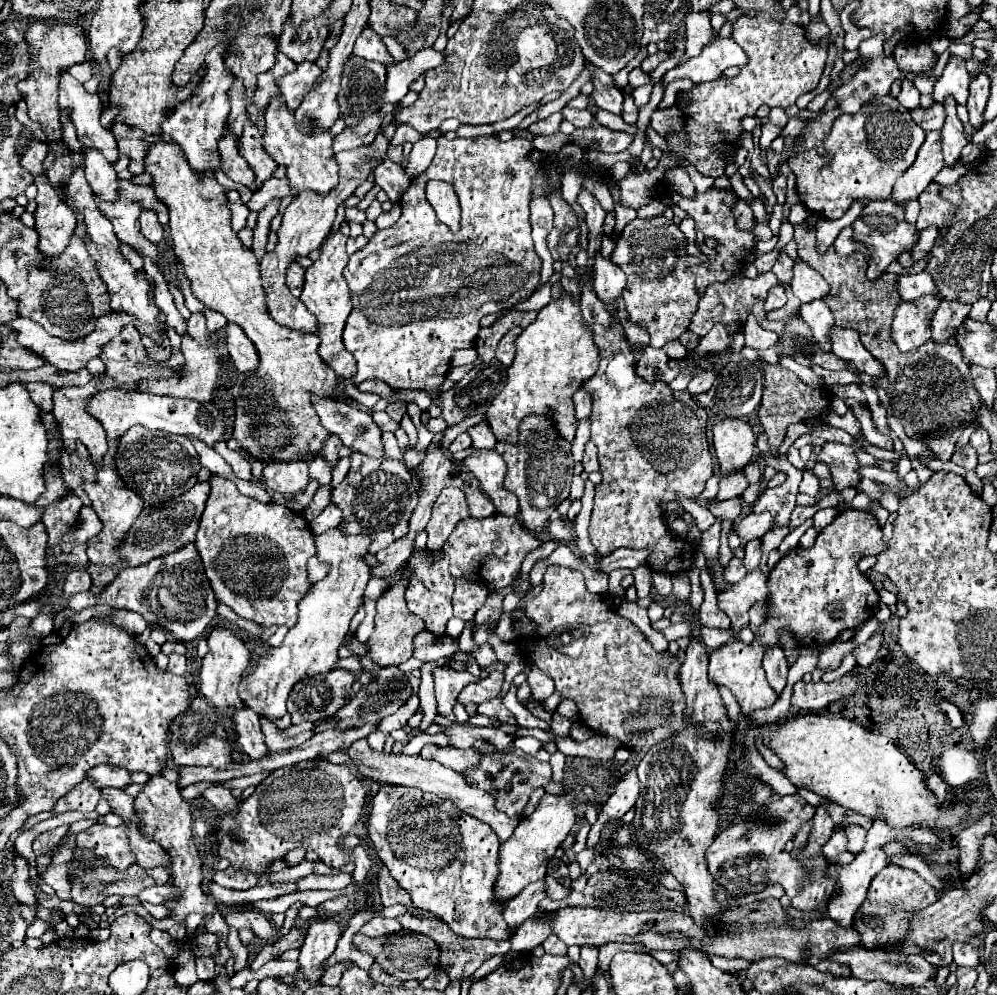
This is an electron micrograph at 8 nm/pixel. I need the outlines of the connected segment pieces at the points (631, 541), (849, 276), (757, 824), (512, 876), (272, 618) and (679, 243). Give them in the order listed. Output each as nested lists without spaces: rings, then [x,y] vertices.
[[[611,317],[611,329],[603,329],[603,325],[593,325],[593,339],[599,347],[599,369],[593,377],[589,377],[583,387],[593,397],[593,409],[591,409],[591,441],[599,449],[599,463],[601,463],[601,475],[603,481],[595,487],[595,507],[591,513],[591,525],[589,525],[589,539],[595,545],[595,549],[605,557],[617,547],[631,547],[631,549],[643,549],[649,547],[651,555],[647,559],[649,567],[653,571],[661,573],[679,573],[693,565],[693,549],[687,541],[675,537],[663,519],[663,509],[659,507],[659,499],[673,501],[677,497],[697,497],[705,481],[713,473],[713,459],[709,455],[707,445],[707,413],[699,405],[697,399],[693,399],[687,391],[671,391],[665,383],[647,383],[635,373],[635,355],[627,341],[625,329],[621,327],[619,319]]]
[[[807,221],[795,225],[799,257],[807,261],[815,271],[819,271],[831,287],[823,301],[831,309],[835,323],[839,327],[857,329],[863,347],[875,359],[879,359],[881,365],[885,365],[885,377],[889,381],[885,391],[889,395],[889,409],[893,417],[897,417],[905,427],[917,433],[917,437],[925,441],[941,461],[951,461],[955,441],[977,419],[981,407],[981,397],[971,377],[971,365],[953,341],[947,341],[943,345],[927,341],[925,345],[921,345],[921,349],[901,353],[899,347],[891,341],[889,329],[893,311],[901,301],[899,293],[895,291],[895,275],[887,273],[877,277],[875,281],[869,281],[865,275],[863,253],[855,251],[847,257],[841,257],[835,253],[833,247],[829,247],[825,253],[819,253],[815,233],[817,227],[809,225]]]
[[[785,795],[777,801],[773,801],[767,809],[769,819],[781,819],[783,823],[777,827],[763,825],[759,819],[757,821],[743,821],[735,823],[727,829],[721,831],[705,851],[705,861],[709,873],[715,877],[723,889],[729,893],[759,893],[761,889],[769,885],[781,885],[785,889],[785,895],[791,899],[797,895],[797,889],[809,881],[809,873],[800,862],[793,859],[791,855],[783,853],[783,847],[789,839],[793,839],[807,819],[815,815],[815,807],[809,805],[800,795]]]
[[[545,795],[541,799],[537,811],[533,815],[525,817],[517,825],[513,837],[499,845],[499,859],[497,859],[499,875],[497,875],[493,891],[501,903],[507,903],[515,895],[519,895],[529,883],[535,883],[545,877],[549,859],[555,855],[557,847],[563,843],[563,839],[569,835],[571,827],[577,821],[577,815],[573,811],[573,801],[575,799],[571,795],[563,795],[563,797]]]
[[[211,475],[211,493],[201,515],[195,547],[205,565],[205,575],[215,591],[217,601],[229,605],[239,617],[255,621],[263,627],[285,625],[293,627],[297,621],[297,603],[307,593],[311,583],[307,581],[307,559],[315,555],[315,537],[307,519],[301,513],[293,513],[285,505],[261,503],[247,495],[241,495],[233,481]]]
[[[707,189],[705,193],[697,193],[689,199],[689,209],[693,209],[695,229],[705,237],[717,241],[715,255],[709,255],[707,261],[701,261],[697,255],[687,253],[685,235],[681,229],[667,217],[657,215],[651,219],[633,219],[621,231],[611,261],[623,269],[627,275],[627,285],[623,289],[623,301],[631,321],[643,323],[647,333],[651,335],[653,347],[663,347],[667,341],[679,339],[691,317],[695,315],[697,303],[705,293],[707,285],[715,281],[727,281],[737,275],[751,255],[755,253],[755,245],[759,239],[751,229],[739,229],[737,219],[733,215],[733,205],[737,195],[733,189]]]

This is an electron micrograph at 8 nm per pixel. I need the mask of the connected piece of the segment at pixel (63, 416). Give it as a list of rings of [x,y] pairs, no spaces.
[[[95,381],[87,387],[59,387],[53,393],[53,415],[59,421],[61,439],[69,453],[75,451],[75,441],[79,439],[83,445],[87,445],[91,457],[95,463],[101,461],[101,457],[107,453],[107,439],[105,431],[87,411],[85,401],[89,395],[97,391]]]

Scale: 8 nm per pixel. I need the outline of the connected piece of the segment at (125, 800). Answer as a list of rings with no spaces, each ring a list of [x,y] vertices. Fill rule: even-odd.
[[[105,787],[100,790],[101,796],[109,801],[111,811],[119,817],[123,817],[123,821],[131,821],[133,817],[133,807],[131,807],[131,795],[125,795],[118,788]]]

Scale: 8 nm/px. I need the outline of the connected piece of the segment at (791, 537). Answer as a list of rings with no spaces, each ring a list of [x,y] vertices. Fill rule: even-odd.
[[[807,519],[802,525],[790,532],[779,546],[779,551],[782,555],[785,555],[789,551],[795,549],[799,544],[799,538],[807,531],[807,529],[813,527],[813,519]]]

